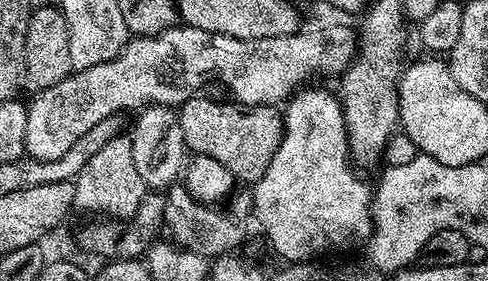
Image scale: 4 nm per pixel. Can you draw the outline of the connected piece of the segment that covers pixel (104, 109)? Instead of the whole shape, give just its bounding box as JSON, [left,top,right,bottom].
[25,24,356,160]

